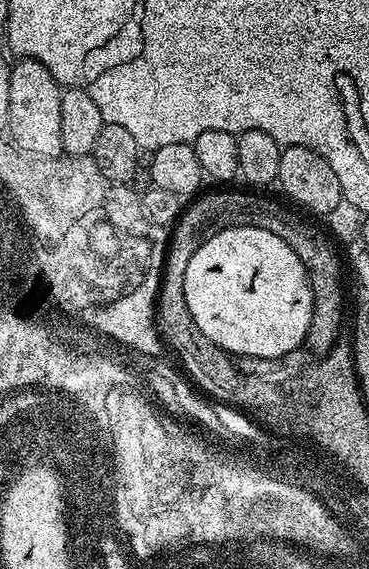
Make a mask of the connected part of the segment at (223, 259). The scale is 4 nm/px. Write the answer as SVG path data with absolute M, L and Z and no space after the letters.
M254 224L221 229L215 232L213 236L209 236L198 247L196 254L192 254L192 258L188 262L188 270L184 270L184 298L188 304L188 310L192 310L192 319L196 322L196 326L200 326L200 330L206 335L207 341L213 347L222 348L226 353L233 354L238 358L254 357L261 362L274 362L279 358L286 358L293 353L297 353L303 347L309 324L314 319L314 303L312 302L310 279L306 277L306 267L300 262L296 250L292 250L292 246L288 241L281 240L276 234L270 233L266 229L258 228Z

